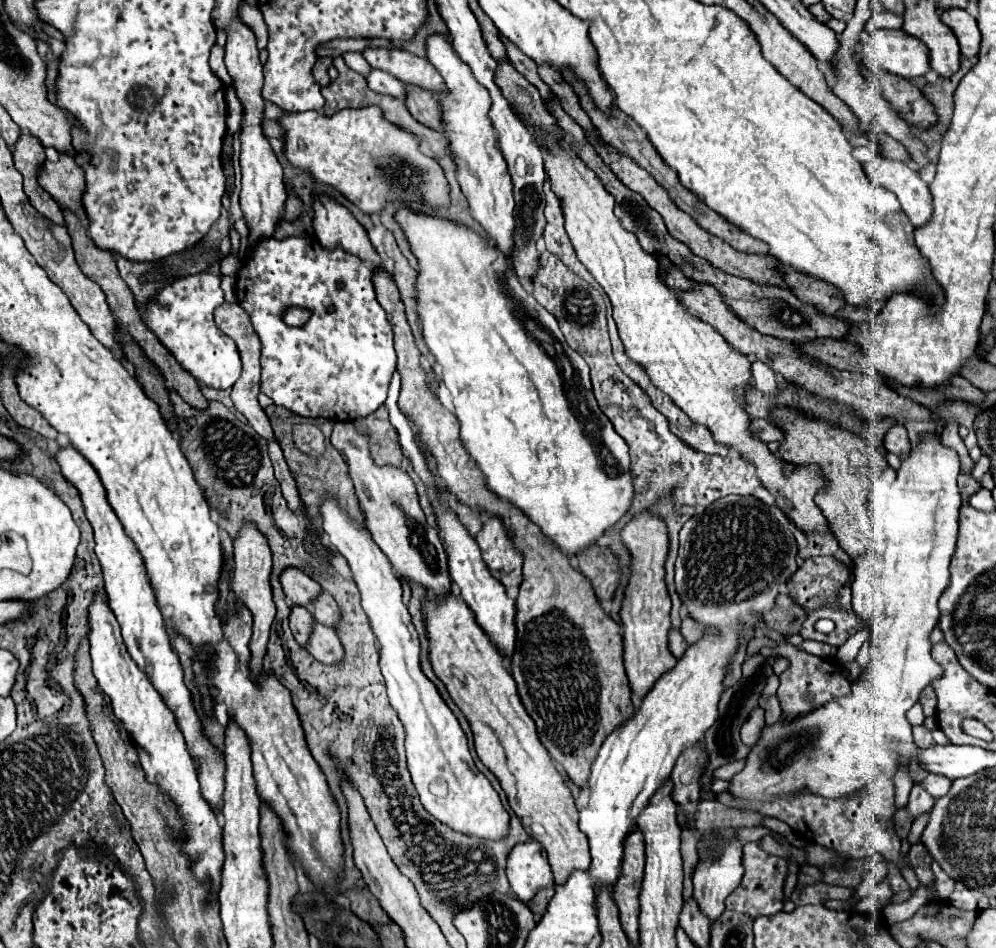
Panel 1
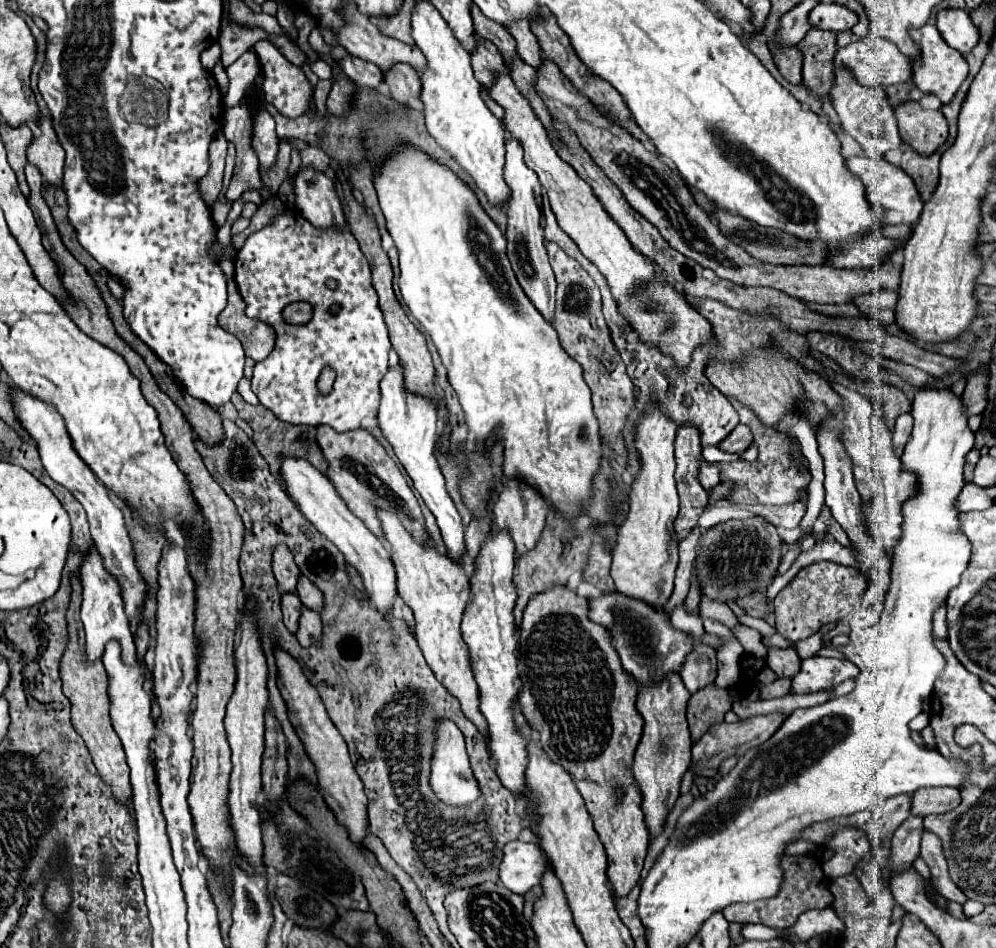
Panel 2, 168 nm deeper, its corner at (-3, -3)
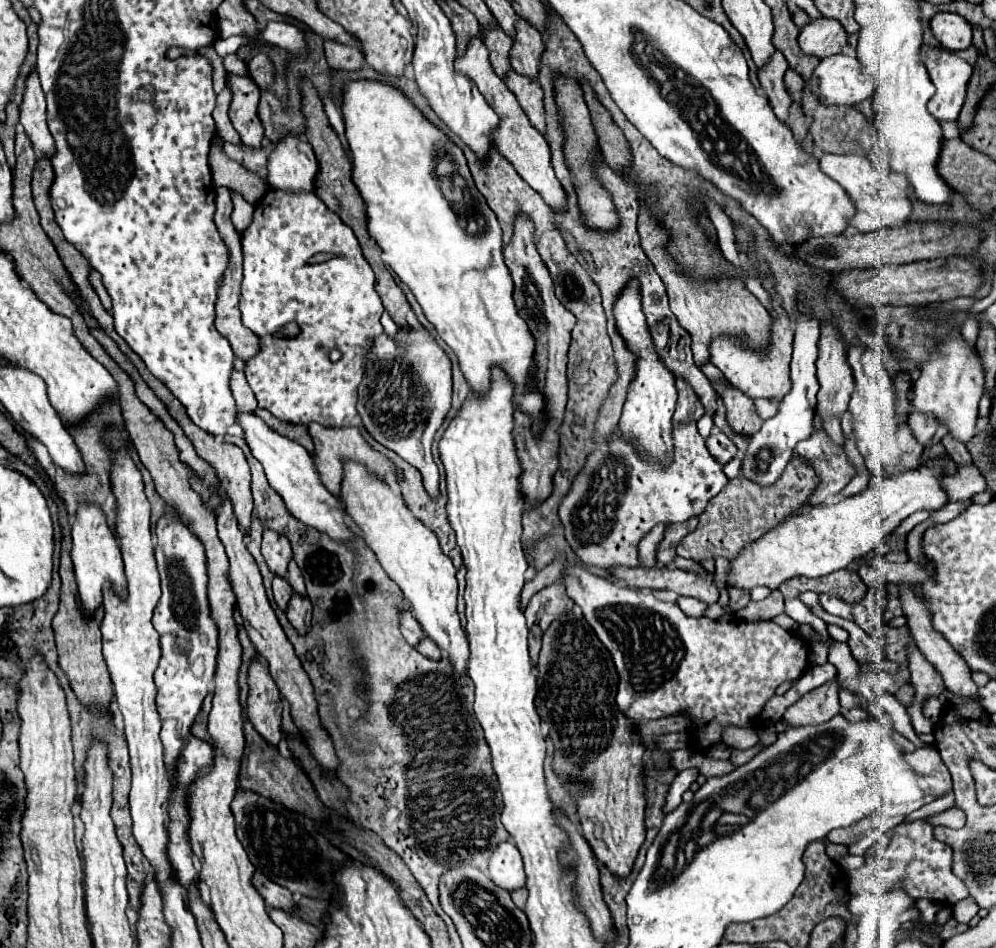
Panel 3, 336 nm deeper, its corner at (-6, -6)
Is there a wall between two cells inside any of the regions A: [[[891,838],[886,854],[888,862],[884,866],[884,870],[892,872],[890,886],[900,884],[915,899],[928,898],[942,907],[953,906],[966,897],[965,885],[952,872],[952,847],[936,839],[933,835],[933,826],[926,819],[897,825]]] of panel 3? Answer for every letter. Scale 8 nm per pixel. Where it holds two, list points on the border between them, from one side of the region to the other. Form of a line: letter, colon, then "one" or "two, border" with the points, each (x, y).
A: one

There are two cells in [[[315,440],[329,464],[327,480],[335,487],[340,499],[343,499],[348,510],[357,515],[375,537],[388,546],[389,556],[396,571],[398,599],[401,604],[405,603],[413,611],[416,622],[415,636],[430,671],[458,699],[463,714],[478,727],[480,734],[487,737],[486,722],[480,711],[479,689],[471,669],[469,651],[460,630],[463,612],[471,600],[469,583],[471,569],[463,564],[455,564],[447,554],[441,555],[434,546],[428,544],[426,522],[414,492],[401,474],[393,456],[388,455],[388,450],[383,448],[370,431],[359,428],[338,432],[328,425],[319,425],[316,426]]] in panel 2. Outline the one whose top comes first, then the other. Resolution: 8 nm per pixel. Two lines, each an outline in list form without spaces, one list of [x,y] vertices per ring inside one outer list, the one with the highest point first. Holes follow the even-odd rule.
[[[319,425],[316,426],[315,440],[329,464],[327,480],[335,487],[348,510],[357,515],[375,537],[384,540],[381,522],[376,513],[378,509],[384,509],[396,513],[403,527],[410,531],[417,541],[428,544],[426,522],[414,492],[401,474],[393,456],[388,455],[388,450],[383,448],[370,431],[359,428],[338,432],[328,425]]]
[[[377,510],[389,556],[396,571],[397,595],[401,604],[411,607],[415,618],[416,639],[430,671],[458,699],[463,714],[487,737],[486,722],[480,711],[479,689],[475,682],[469,651],[461,634],[463,612],[470,596],[470,574],[463,564],[455,564],[447,554],[441,555],[434,546],[417,541],[405,529],[396,513]]]

